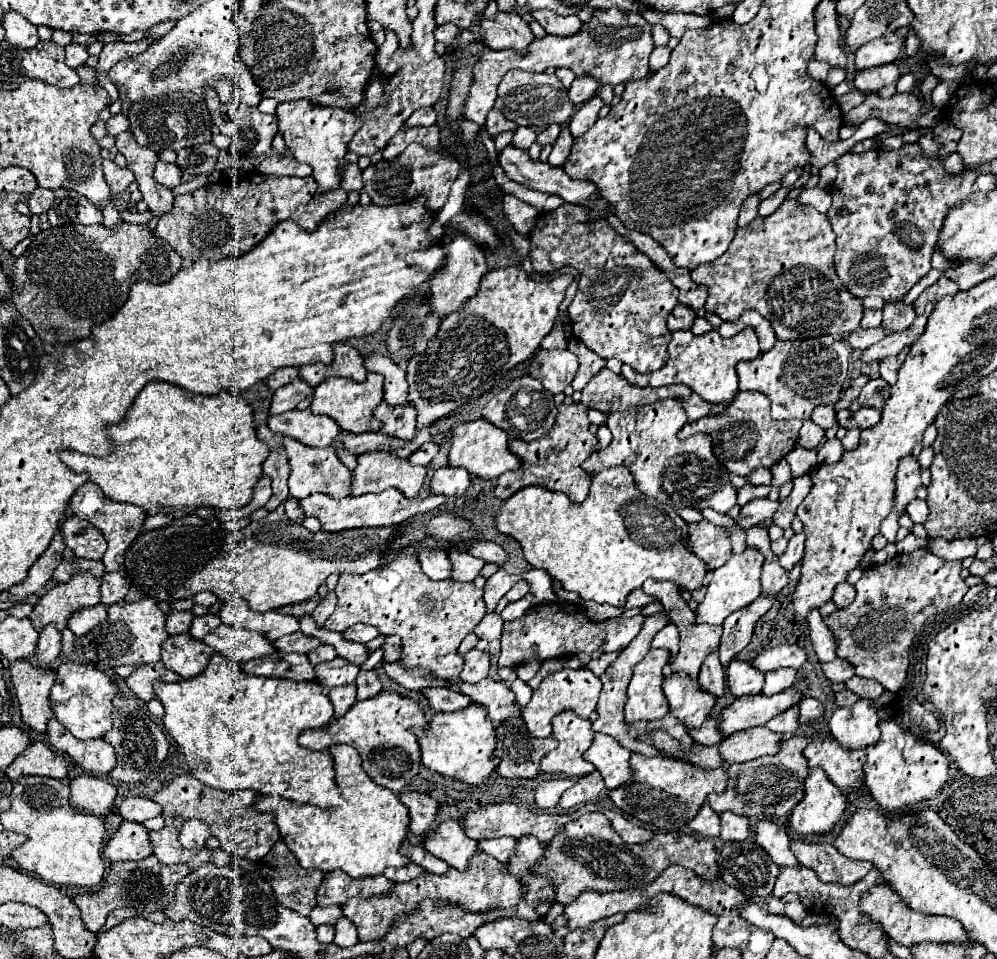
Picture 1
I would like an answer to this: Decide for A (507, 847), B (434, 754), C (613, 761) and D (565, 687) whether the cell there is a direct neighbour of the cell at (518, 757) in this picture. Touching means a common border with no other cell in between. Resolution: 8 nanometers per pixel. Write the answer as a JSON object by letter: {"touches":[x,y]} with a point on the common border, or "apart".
{"A":"apart","B":{"touches":[495,749]},"C":"apart","D":{"touches":[530,732]}}

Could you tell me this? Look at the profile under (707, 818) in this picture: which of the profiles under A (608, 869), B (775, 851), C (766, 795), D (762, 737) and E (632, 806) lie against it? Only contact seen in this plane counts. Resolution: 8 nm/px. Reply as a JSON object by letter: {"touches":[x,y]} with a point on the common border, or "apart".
{"A":{"touches":[700,836]},"B":"apart","C":{"touches":[712,809]},"D":"apart","E":{"touches":[696,814]}}

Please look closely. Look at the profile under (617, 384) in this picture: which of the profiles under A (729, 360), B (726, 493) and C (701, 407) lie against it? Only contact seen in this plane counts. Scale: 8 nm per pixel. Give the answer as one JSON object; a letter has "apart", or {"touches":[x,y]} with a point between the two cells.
{"A":{"touches":[643,386]},"B":{"touches":[642,406]},"C":{"touches":[685,396]}}

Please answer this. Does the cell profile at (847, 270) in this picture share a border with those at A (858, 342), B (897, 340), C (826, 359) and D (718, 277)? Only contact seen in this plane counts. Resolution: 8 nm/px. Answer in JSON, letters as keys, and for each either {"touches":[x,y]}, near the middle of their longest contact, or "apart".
{"A":"apart","B":"apart","C":"apart","D":{"touches":[834,264]}}

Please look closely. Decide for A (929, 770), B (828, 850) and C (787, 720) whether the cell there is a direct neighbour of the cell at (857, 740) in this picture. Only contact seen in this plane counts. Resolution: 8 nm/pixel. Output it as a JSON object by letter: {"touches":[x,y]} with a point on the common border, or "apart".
{"A":{"touches":[876,740]},"B":"apart","C":"apart"}

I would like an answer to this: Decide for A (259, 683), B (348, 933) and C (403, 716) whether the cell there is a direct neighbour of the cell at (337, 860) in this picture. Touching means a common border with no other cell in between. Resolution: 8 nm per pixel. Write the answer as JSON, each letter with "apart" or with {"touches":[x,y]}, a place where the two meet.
{"A":{"touches":[335,784]},"B":"apart","C":{"touches":[363,767]}}

